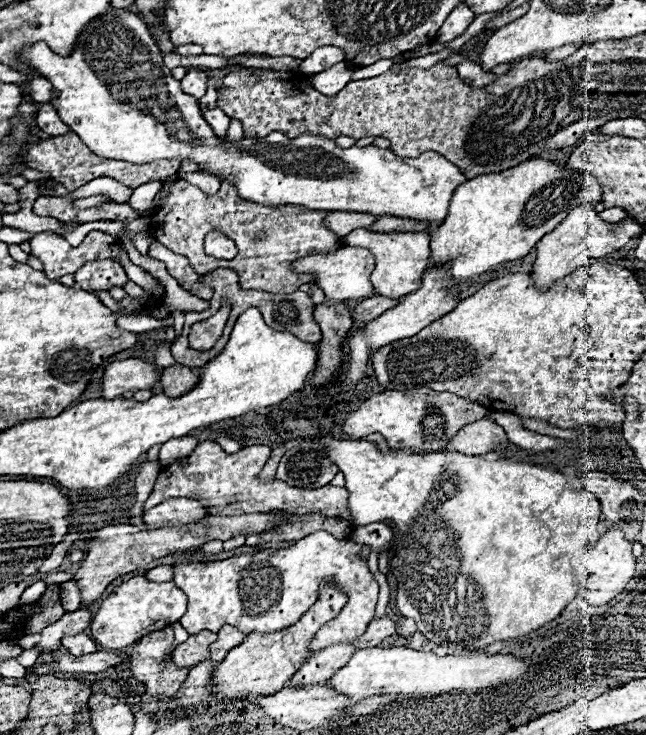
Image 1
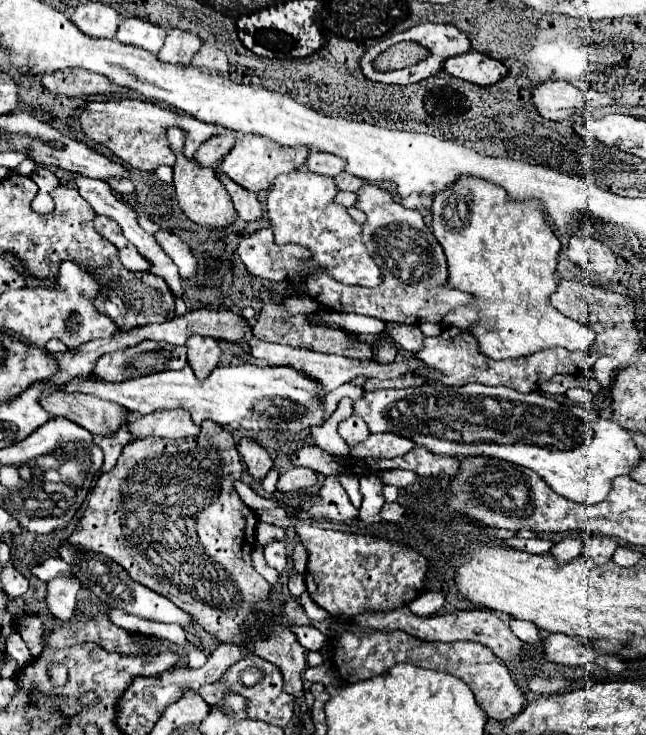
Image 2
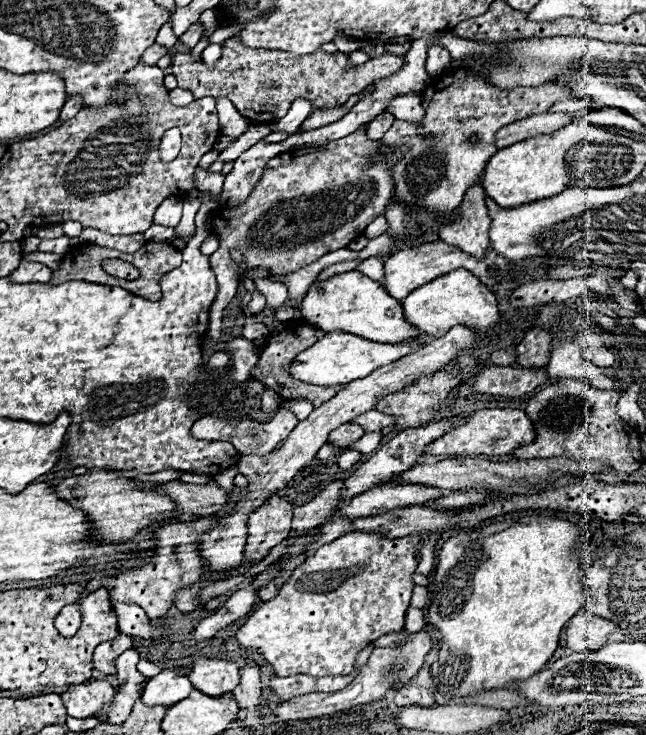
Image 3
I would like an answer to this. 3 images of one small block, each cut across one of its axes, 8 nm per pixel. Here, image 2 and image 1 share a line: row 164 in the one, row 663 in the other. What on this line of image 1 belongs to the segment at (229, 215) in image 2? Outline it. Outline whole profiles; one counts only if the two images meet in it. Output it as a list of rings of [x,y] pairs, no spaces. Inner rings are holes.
[[[202,630],[196,636],[190,636],[186,642],[182,642],[174,652],[172,660],[178,668],[194,668],[200,662],[210,660],[210,644],[218,640],[218,636],[210,630]]]

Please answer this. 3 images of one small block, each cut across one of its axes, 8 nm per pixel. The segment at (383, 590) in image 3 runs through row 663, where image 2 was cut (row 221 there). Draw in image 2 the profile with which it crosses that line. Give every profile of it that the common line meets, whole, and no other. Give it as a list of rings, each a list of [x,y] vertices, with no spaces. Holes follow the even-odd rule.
[[[308,168],[278,176],[268,190],[268,228],[274,232],[276,244],[300,244],[312,254],[306,262],[302,262],[304,274],[298,274],[290,280],[290,286],[298,292],[298,296],[308,296],[306,282],[314,272],[326,272],[330,278],[352,286],[374,288],[382,284],[382,270],[374,264],[362,242],[362,226],[356,224],[348,210],[334,200],[338,192],[340,190],[334,178],[314,174]]]

